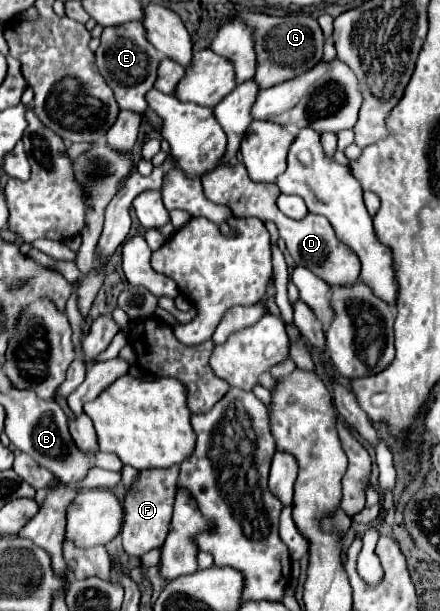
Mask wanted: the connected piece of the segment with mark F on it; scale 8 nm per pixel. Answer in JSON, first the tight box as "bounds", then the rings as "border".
{"bounds":[123,466,179,556],"border":[[[169,466],[163,470],[141,470],[135,486],[127,492],[125,500],[125,522],[123,522],[123,550],[129,556],[143,556],[145,552],[159,548],[169,532],[175,490],[177,490],[179,466]]]}

